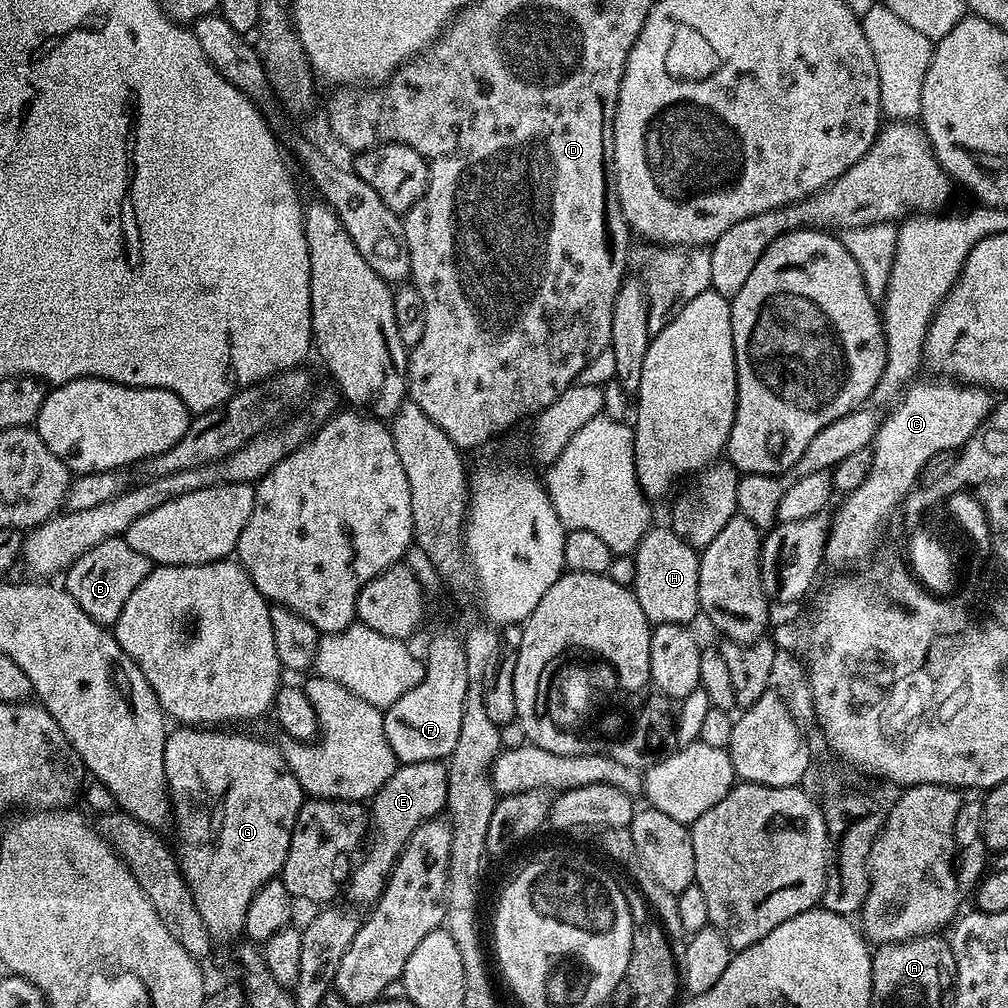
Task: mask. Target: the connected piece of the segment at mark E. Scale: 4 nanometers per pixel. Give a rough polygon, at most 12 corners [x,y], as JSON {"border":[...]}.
{"border":[[400,764],[370,801],[346,896],[379,900],[404,844],[448,806],[448,765]]}

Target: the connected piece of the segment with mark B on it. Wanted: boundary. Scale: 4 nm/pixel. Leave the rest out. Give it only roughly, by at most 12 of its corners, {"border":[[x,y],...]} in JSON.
{"border":[[119,536],[98,542],[66,573],[94,622],[115,625],[152,573]]}

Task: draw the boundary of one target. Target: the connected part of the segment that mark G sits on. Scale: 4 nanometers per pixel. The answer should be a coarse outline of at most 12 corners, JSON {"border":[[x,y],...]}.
{"border":[[176,726],[178,863],[217,945],[284,871],[306,793],[275,743]]}

